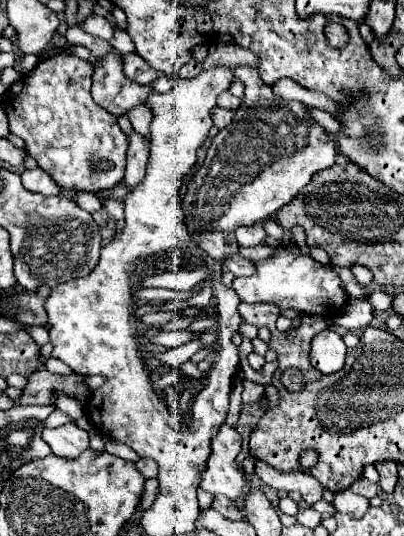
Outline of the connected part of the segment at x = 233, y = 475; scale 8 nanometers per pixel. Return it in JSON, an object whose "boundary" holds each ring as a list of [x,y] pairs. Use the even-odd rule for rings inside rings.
{"boundary":[[[223,425],[211,439],[211,449],[213,453],[207,461],[205,473],[201,475],[199,487],[213,495],[221,493],[233,501],[239,499],[245,487],[245,477],[235,463],[241,451],[241,435],[233,427]]]}

